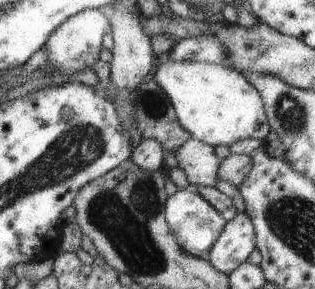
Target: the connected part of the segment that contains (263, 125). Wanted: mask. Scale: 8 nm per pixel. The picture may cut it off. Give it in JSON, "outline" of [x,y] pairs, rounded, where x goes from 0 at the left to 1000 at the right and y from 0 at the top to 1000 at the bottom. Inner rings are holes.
{"outline":[[[524,190],[517,215],[505,221],[505,235],[495,239],[486,277],[517,304],[517,318],[530,325],[533,343],[549,360],[562,415],[594,457],[606,460],[619,484],[635,484],[676,509],[727,505],[727,512],[733,512],[733,498],[781,478],[841,491],[860,446],[835,346],[829,325],[816,318],[816,308],[771,253],[727,228],[727,221],[537,208],[530,190]]]}

